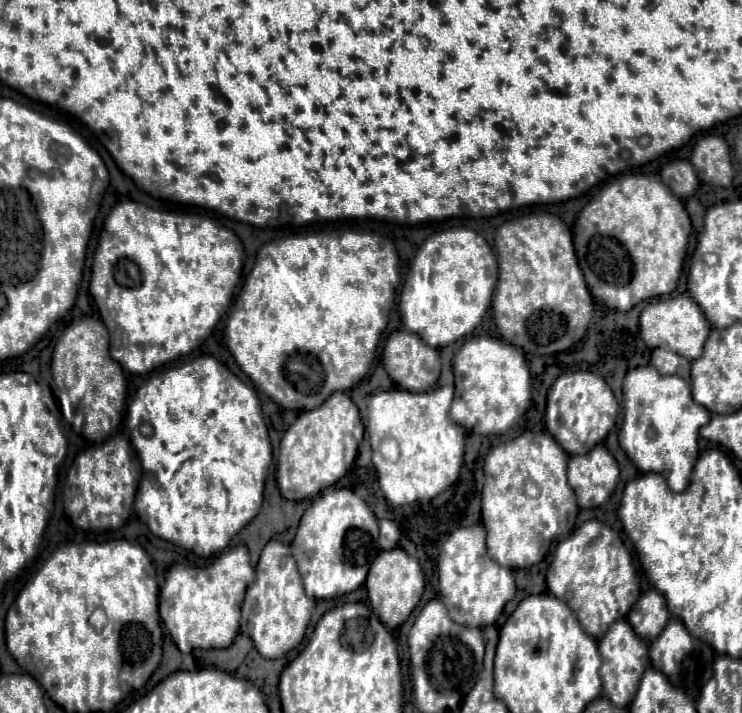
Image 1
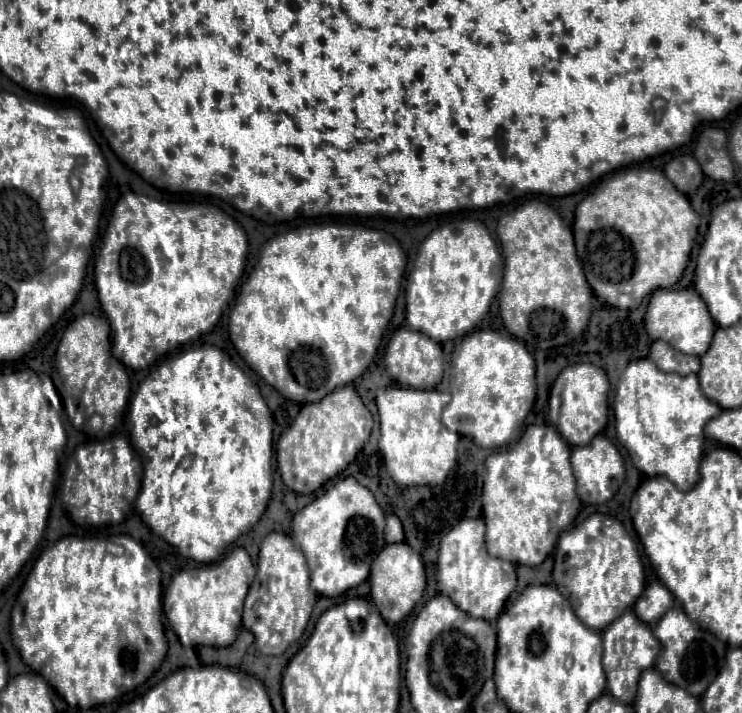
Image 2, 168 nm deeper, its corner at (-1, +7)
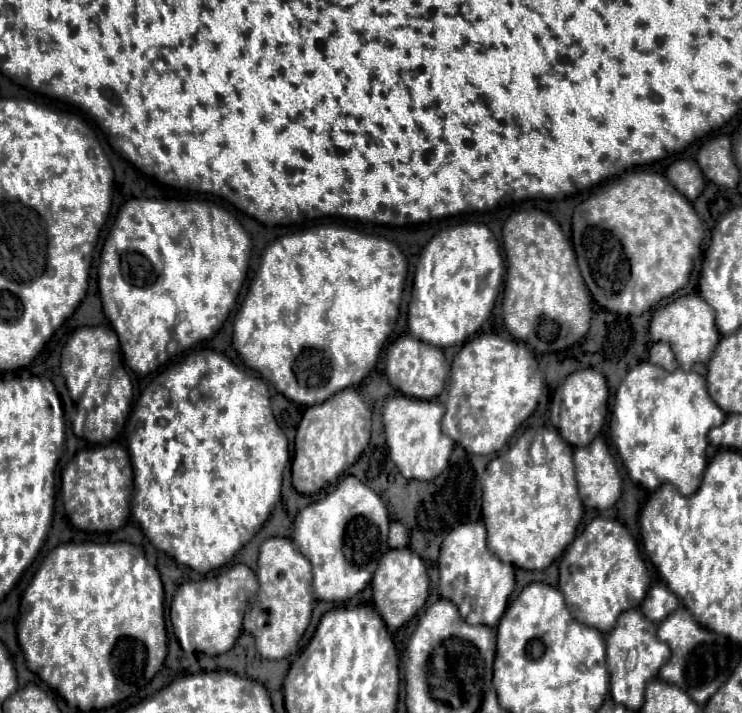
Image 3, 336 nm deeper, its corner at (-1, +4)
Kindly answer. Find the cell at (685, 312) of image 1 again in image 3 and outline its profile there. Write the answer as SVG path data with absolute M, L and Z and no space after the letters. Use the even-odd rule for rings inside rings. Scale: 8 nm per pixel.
M697 294L681 296L653 312L649 334L653 342L669 342L671 350L675 352L675 358L679 360L683 370L691 370L695 362L709 362L711 352L715 350L715 344L719 342L719 332L715 326L713 308Z

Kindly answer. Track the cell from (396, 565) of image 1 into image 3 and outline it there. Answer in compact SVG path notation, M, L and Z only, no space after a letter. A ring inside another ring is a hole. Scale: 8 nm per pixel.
M409 548L389 550L383 556L383 560L379 562L379 568L375 570L370 585L373 588L375 608L381 614L381 618L385 620L385 624L387 624L389 630L397 630L407 620L411 620L421 610L421 606L425 604L425 600L429 596L427 568L425 568L423 560L419 558L419 554L415 554Z

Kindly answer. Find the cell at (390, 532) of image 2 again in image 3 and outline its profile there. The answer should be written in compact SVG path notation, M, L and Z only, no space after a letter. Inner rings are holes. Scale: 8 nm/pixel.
M391 522L389 530L389 548L405 548L409 544L407 528L401 522Z

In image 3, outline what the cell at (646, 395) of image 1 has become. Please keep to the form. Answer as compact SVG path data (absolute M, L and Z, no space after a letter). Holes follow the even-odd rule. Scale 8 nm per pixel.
M641 362L627 372L617 394L615 406L611 412L611 438L621 456L629 476L633 482L641 484L647 490L655 490L659 484L669 482L683 492L683 496L691 496L697 492L703 470L707 466L707 432L715 428L715 424L723 424L725 412L707 396L705 378L697 372L687 372L677 368L675 372L663 372L663 368L655 368L651 362Z

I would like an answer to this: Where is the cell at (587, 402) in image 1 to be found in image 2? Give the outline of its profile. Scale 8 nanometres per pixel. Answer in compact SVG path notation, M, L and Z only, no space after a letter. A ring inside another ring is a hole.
M591 363L571 365L561 371L549 395L549 420L569 445L587 445L607 423L609 381L603 369Z

